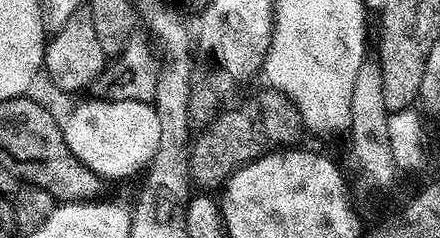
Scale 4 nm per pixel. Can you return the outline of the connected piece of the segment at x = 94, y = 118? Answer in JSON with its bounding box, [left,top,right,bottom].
[62,100,164,179]

